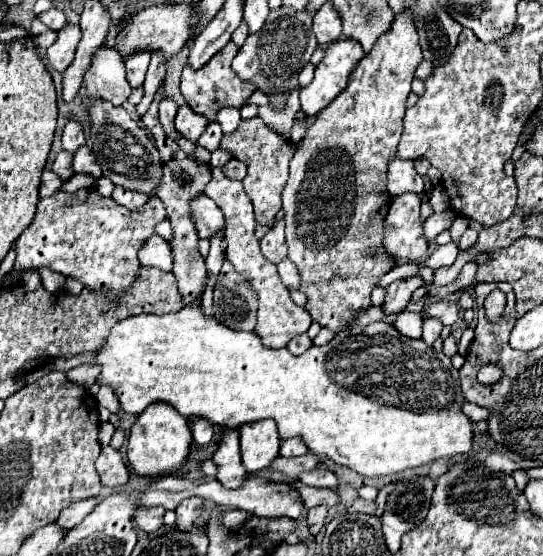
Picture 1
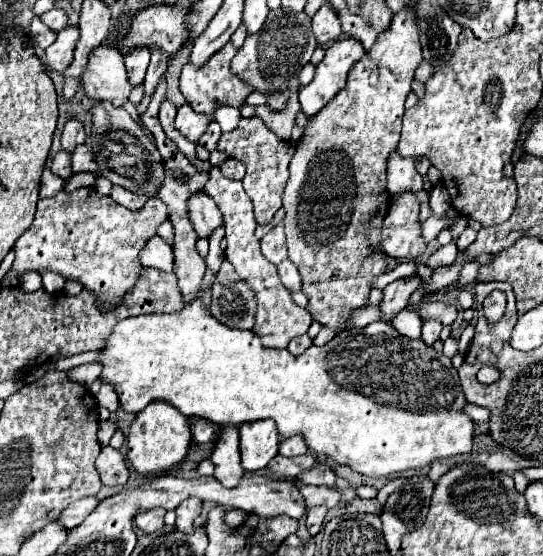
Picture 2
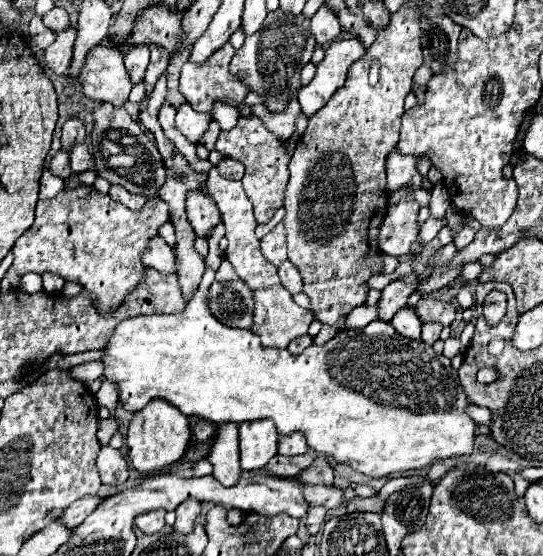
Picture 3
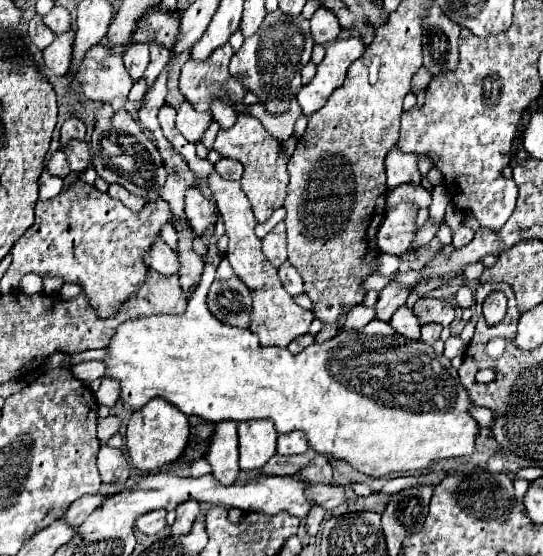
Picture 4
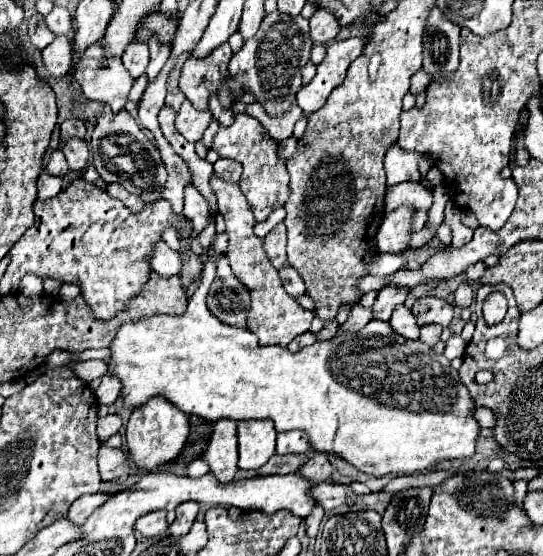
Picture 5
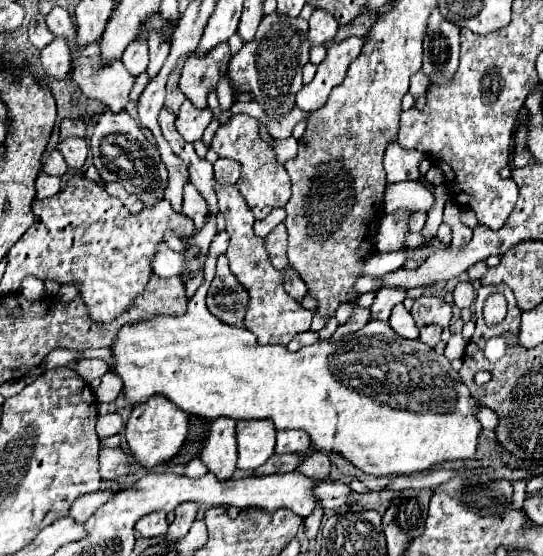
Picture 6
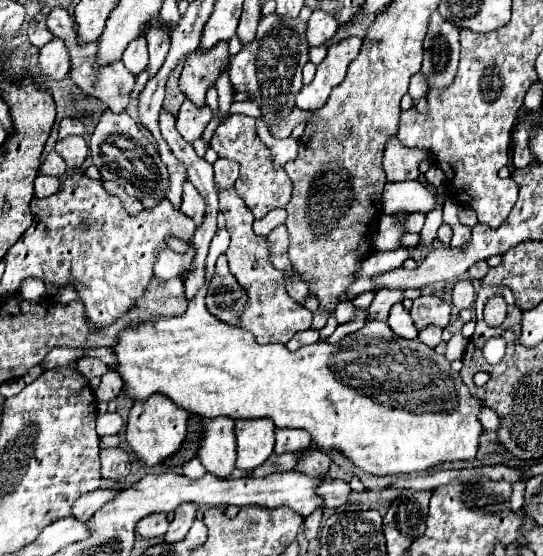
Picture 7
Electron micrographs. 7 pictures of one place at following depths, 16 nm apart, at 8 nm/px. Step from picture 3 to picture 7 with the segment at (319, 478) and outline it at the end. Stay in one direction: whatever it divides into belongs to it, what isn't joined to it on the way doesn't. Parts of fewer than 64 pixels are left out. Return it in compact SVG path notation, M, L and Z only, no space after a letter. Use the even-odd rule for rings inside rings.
M306 448L300 452L300 464L296 464L296 470L308 476L322 476L328 472L330 454L328 452L316 452L316 448Z

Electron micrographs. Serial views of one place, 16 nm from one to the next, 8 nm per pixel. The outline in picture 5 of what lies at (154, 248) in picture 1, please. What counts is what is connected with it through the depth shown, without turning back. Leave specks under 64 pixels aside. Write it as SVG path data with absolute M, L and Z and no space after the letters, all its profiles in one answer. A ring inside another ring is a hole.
M160 242L152 254L152 260L150 260L150 266L152 270L158 274L158 276L176 276L180 274L180 268L182 268L182 256L174 250L170 250L164 242Z

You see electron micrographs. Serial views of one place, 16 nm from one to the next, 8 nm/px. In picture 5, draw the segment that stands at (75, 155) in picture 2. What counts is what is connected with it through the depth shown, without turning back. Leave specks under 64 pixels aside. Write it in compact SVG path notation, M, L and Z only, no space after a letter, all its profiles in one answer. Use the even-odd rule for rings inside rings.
M66 140L58 146L60 152L64 152L66 156L66 162L72 170L82 170L88 162L88 146L86 146L86 140Z

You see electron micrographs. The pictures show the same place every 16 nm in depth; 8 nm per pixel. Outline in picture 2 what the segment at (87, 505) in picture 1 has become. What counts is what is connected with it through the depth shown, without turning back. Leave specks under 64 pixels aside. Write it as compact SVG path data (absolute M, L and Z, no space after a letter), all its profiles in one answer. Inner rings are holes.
M88 496L88 498L80 498L76 502L72 502L64 512L62 516L58 518L66 528L74 528L78 524L82 524L82 520L100 504L100 500L96 496Z

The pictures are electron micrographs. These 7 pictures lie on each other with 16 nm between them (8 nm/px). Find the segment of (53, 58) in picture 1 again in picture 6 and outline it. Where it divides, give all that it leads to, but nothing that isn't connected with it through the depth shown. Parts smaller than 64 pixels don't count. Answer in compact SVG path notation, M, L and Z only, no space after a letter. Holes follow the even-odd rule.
M54 38L50 44L46 44L40 50L40 64L48 78L52 80L66 78L66 72L70 72L70 56L64 40Z

